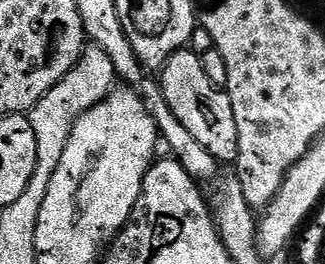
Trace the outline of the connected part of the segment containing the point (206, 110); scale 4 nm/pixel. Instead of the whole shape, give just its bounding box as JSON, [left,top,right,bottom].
[157,47,239,162]

